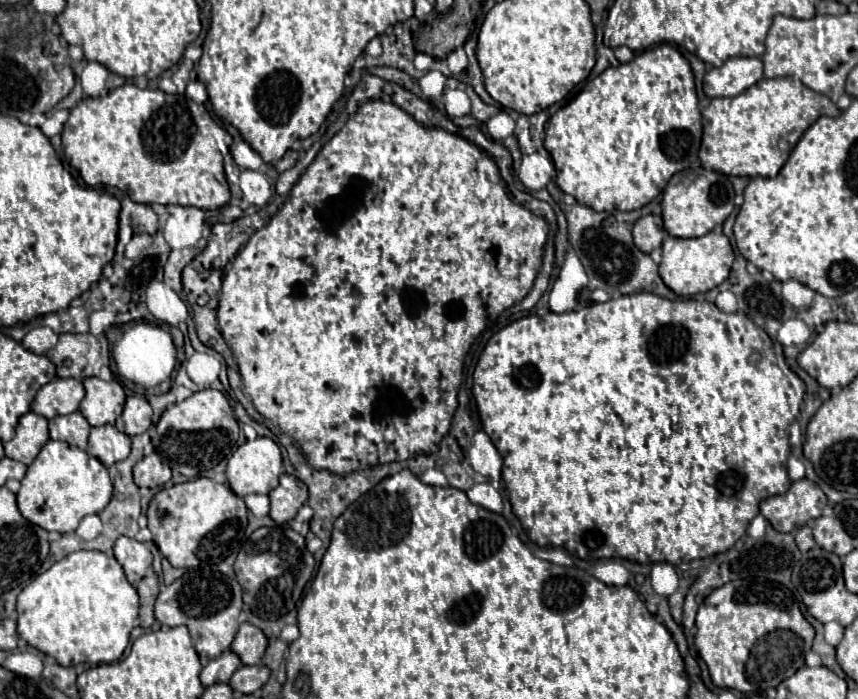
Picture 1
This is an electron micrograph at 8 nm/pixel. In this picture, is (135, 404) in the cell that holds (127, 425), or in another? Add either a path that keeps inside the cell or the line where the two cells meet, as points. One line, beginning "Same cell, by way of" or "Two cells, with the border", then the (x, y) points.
Same cell, by way of (128, 415)

